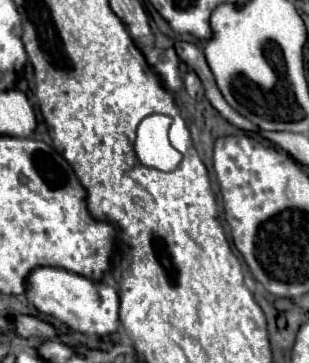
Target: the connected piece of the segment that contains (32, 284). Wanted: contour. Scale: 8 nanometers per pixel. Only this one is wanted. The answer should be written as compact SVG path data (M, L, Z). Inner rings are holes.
M40 267L26 277L26 299L44 315L52 315L66 323L72 331L86 335L108 335L118 329L118 291L104 281L70 273L56 267Z

